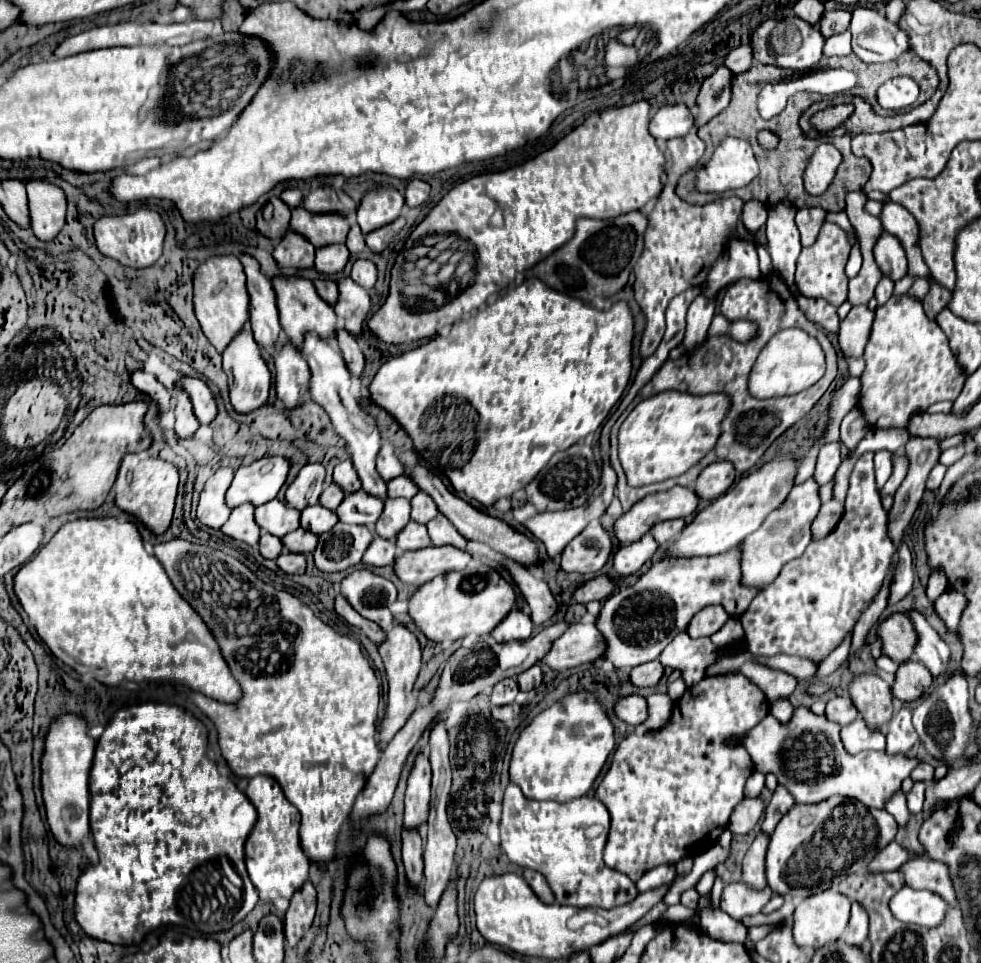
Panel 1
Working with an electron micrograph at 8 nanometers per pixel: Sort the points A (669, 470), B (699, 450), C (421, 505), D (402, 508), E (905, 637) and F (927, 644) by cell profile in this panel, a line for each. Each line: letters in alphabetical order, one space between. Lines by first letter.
A B
C
D
E
F

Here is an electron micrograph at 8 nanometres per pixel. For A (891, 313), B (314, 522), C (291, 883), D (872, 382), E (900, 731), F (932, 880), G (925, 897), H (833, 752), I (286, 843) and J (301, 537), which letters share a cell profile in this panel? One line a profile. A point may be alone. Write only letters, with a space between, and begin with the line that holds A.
A D
B
C I
E
F
G
H
J

